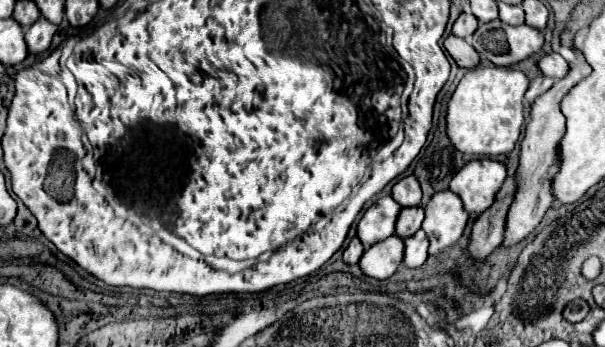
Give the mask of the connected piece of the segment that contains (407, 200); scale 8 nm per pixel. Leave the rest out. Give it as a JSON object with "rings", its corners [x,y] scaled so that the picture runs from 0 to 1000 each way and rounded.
{"rings":[[[674,504],[674,510],[664,510],[661,522],[655,522],[655,533],[648,539],[648,568],[658,579],[661,597],[694,591],[698,545],[694,545],[691,516],[684,504]]]}

